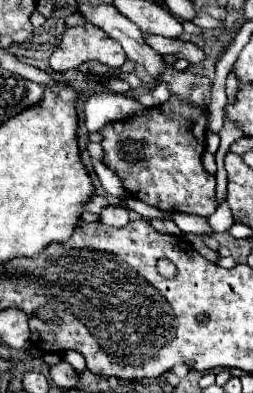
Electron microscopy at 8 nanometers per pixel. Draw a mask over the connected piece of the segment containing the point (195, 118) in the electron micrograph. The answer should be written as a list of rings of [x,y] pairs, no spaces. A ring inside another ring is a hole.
[[[170,95],[166,103],[108,123],[100,133],[104,165],[122,179],[128,195],[162,211],[180,211],[200,217],[208,217],[216,211],[216,181],[202,165],[208,133],[208,113],[202,107]]]

